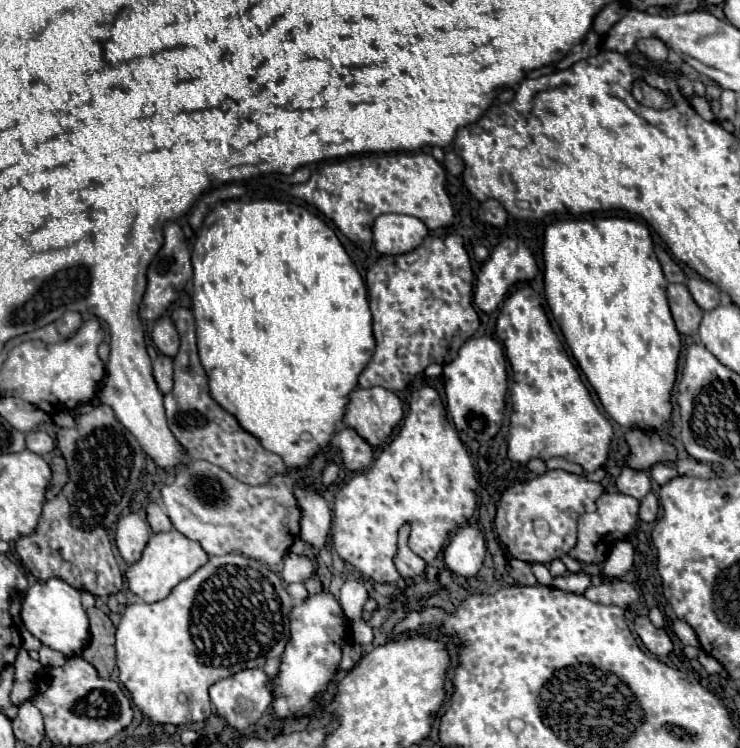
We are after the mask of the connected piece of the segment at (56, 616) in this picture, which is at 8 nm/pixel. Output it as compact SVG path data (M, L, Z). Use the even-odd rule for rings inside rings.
M49 578L27 588L25 600L21 604L21 620L25 628L37 640L41 640L43 646L49 646L65 656L79 656L91 638L89 616L81 604L81 592L59 578Z

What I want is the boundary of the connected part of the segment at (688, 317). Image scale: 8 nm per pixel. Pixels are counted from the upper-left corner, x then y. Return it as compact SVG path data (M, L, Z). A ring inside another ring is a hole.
M669 284L667 286L667 298L671 306L673 320L677 324L677 330L681 334L695 334L699 330L703 310L693 300L691 292L685 284Z

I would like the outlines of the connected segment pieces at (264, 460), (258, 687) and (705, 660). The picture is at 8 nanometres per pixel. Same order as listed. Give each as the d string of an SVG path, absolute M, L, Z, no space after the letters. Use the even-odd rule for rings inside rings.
M177 308L171 318L175 320L177 332L181 336L181 348L173 358L175 366L175 384L173 390L165 396L167 422L177 440L185 446L187 456L191 460L207 460L223 470L227 470L233 478L245 484L265 484L273 474L287 474L283 460L265 450L259 440L247 434L237 420L227 414L211 396L207 388L207 374L199 362L197 346L195 346L195 320L191 310Z
M255 668L255 670L241 670L229 678L223 678L219 682L215 682L209 688L209 696L211 702L215 704L217 712L221 718L225 718L225 722L237 730L243 730L255 722L261 720L261 716L265 714L265 710L271 706L273 698L271 698L271 686L273 686L273 678L269 678L263 670Z
M703 650L699 654L699 662L701 662L701 665L709 675L719 674L723 670L723 666L715 658L711 658L709 654L705 654Z

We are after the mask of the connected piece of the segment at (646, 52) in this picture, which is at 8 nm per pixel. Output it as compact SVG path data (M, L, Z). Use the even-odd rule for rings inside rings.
M645 38L645 40L637 40L637 44L635 44L635 48L643 54L643 56L647 56L649 60L653 60L653 62L665 62L667 60L667 46L661 42L661 40L655 40L655 38Z

